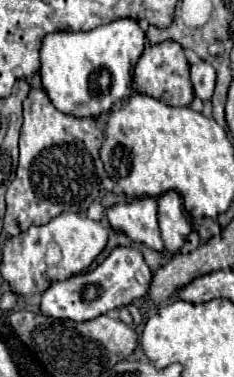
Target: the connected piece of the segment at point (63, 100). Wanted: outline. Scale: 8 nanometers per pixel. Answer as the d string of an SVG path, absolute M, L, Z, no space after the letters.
M124 17L92 31L58 31L42 39L40 77L56 109L76 117L98 117L128 97L132 71L146 45L146 33L136 19Z

